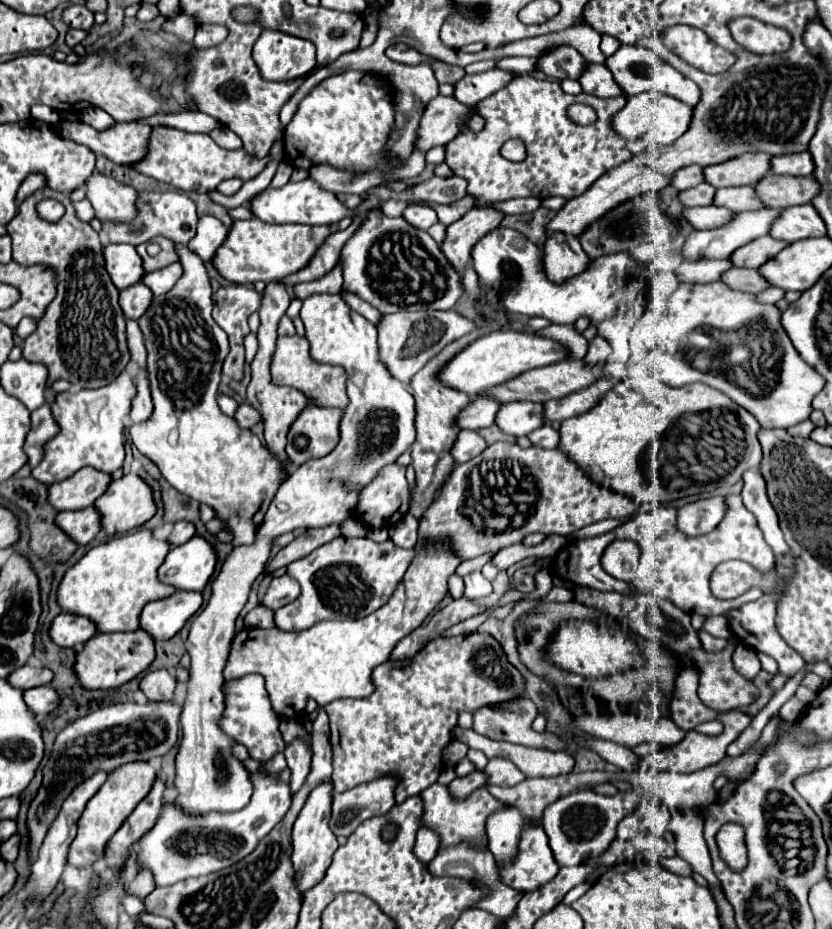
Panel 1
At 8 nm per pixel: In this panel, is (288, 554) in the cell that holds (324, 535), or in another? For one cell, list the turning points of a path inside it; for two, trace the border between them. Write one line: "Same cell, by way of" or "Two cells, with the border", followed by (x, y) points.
Same cell, by way of (306, 543)

